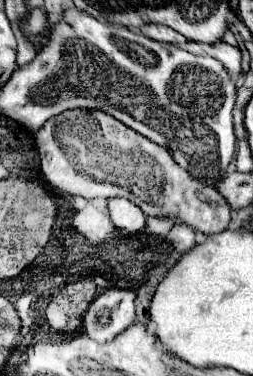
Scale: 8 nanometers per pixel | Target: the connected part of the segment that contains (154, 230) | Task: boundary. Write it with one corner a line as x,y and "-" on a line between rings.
147,219
147,227
145,231
149,235
157,235
157,237
165,237
173,227
171,219

